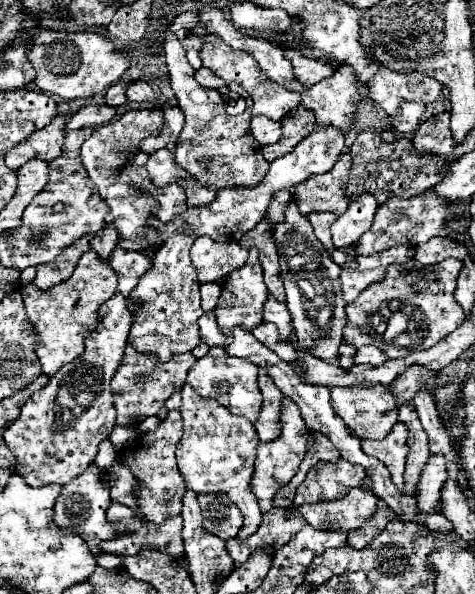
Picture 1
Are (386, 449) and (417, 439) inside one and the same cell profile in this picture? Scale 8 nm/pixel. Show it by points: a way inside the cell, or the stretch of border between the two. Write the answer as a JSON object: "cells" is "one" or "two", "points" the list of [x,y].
{"cells":"two","points":[[398,421],[403,422],[408,429],[407,445],[409,446],[409,455],[407,455],[403,475],[404,490],[402,491]]}

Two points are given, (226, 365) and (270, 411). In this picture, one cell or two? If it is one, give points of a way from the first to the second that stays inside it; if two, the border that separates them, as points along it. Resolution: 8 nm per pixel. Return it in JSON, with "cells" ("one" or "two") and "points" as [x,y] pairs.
{"cells":"two","points":[[255,425],[255,423],[258,421],[261,405],[263,402],[263,396],[260,392],[257,383],[259,369]]}

